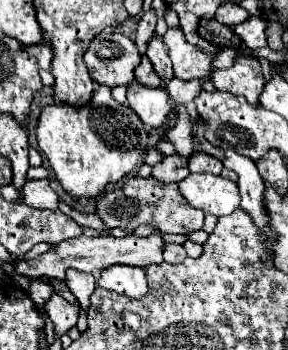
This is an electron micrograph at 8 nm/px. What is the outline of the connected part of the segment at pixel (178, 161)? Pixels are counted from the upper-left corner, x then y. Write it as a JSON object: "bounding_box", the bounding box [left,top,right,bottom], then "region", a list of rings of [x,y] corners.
{"bounding_box":[152,156,190,184],"region":[[[166,156],[162,162],[158,162],[154,168],[152,168],[152,178],[164,182],[164,184],[170,184],[170,182],[180,182],[184,180],[186,176],[190,174],[188,170],[188,162],[180,156]]]}

